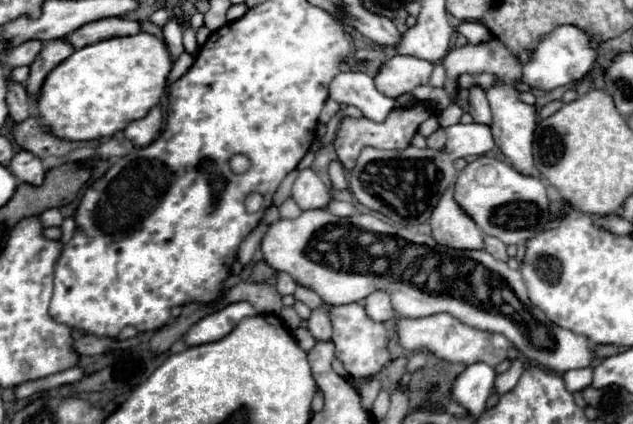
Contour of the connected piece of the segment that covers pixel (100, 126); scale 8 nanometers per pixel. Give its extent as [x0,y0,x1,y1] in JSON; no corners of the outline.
[37,33,171,141]

